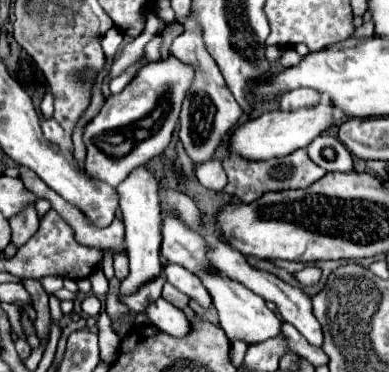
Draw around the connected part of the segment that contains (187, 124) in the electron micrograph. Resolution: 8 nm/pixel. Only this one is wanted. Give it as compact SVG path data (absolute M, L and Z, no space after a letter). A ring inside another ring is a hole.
M189 16L189 20L183 24L185 30L181 36L177 36L171 44L171 52L185 64L189 64L195 72L191 88L187 90L187 96L183 100L181 116L179 116L179 138L185 146L185 152L189 154L191 162L195 166L205 164L215 154L217 146L235 130L239 118L241 118L241 106L233 100L233 94L229 92L215 60L207 52L203 38L201 38L201 26Z

